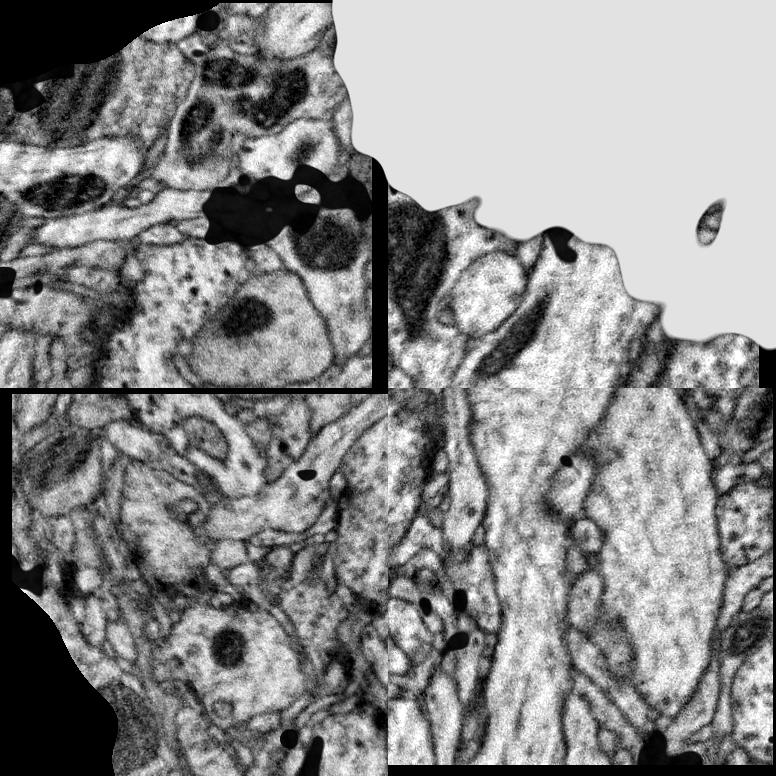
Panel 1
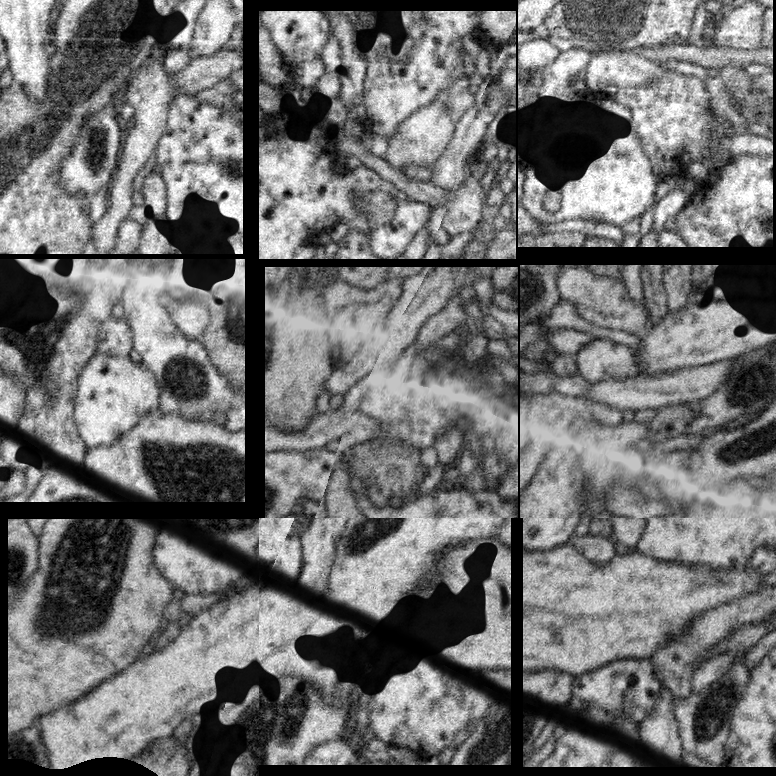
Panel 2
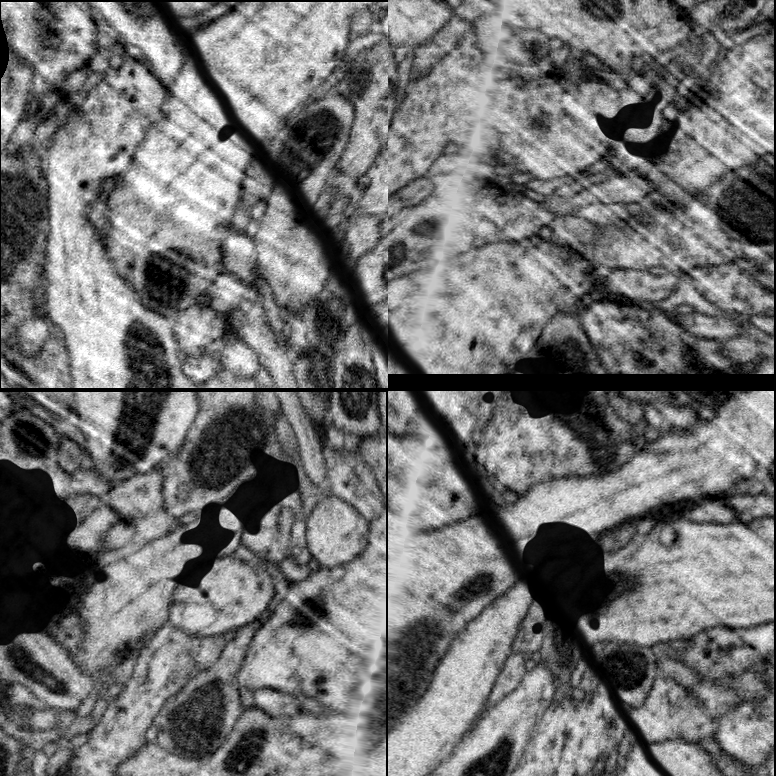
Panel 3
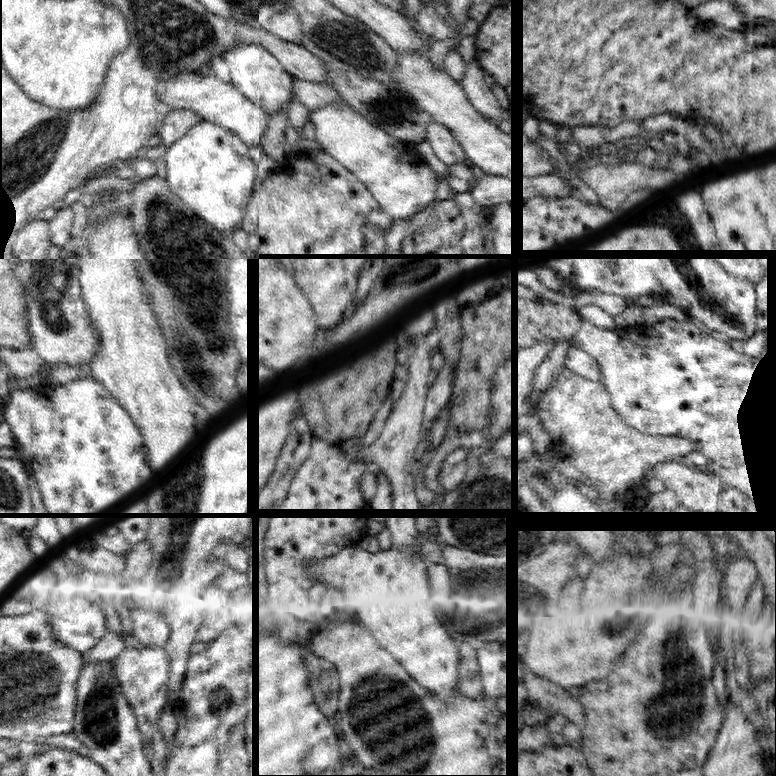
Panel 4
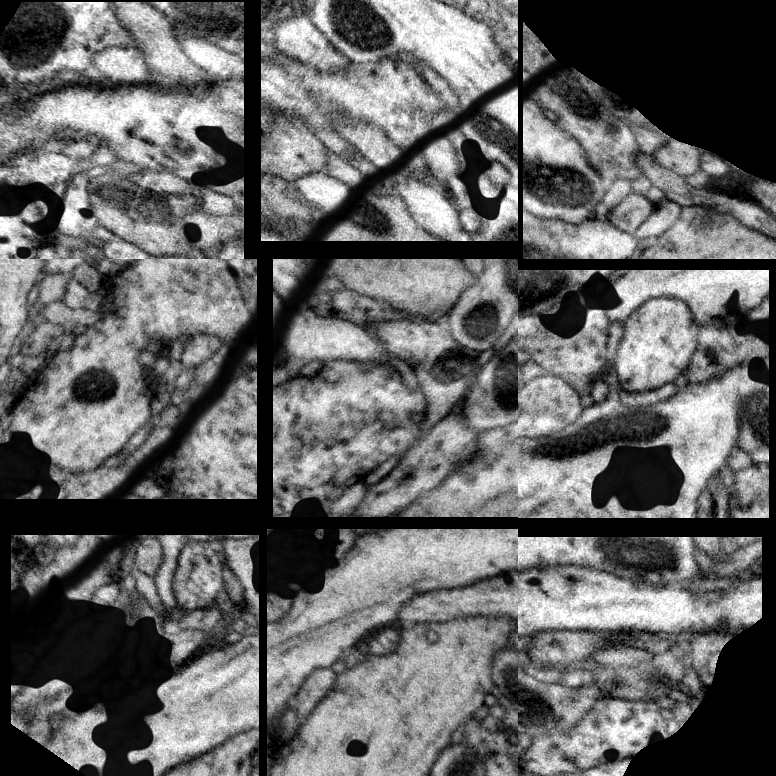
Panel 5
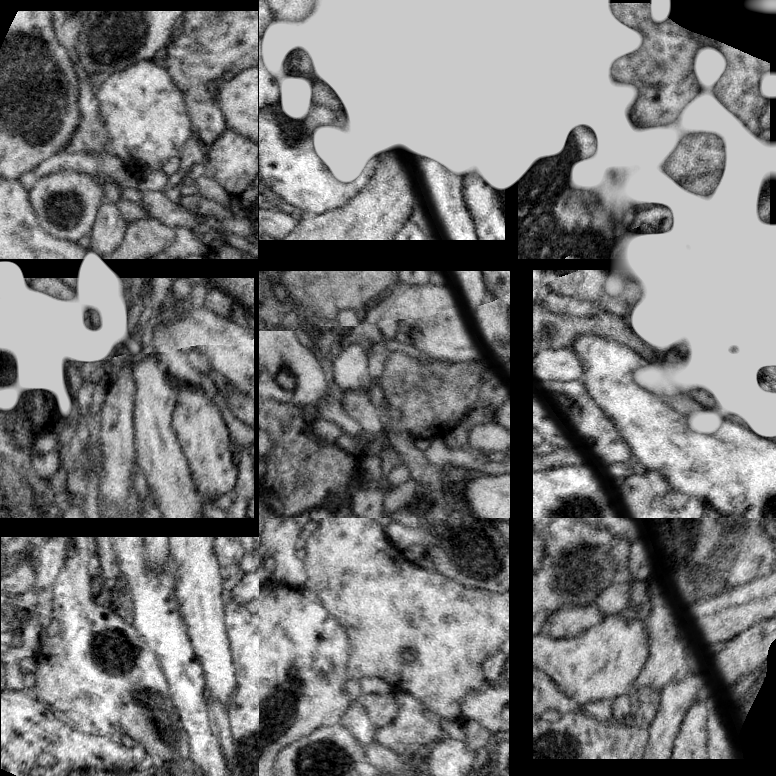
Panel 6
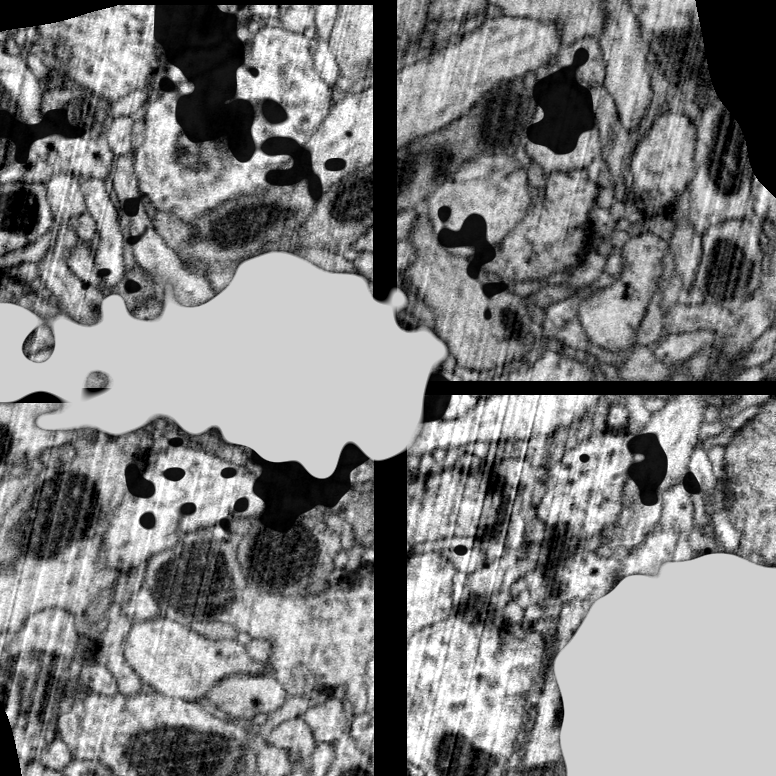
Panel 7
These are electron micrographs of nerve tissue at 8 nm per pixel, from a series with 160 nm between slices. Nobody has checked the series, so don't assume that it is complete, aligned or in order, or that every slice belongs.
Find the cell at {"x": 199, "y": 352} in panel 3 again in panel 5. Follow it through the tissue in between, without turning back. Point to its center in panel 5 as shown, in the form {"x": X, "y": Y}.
{"x": 439, "y": 154}

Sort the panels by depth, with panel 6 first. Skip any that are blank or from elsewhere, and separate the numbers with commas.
6, 7, 4, 2, 1, 5, 3

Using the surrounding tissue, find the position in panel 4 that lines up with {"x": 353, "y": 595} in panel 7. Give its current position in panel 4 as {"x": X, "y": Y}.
{"x": 559, "y": 442}

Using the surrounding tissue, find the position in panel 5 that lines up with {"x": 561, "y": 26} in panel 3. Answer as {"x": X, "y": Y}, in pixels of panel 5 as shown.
{"x": 7, "y": 334}

